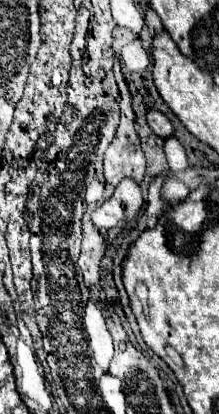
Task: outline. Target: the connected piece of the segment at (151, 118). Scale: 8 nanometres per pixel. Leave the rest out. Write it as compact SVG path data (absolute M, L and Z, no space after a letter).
M155 109L147 111L147 123L153 129L153 133L159 135L161 139L167 139L173 135L173 125L169 123L169 119L161 111L155 111Z

